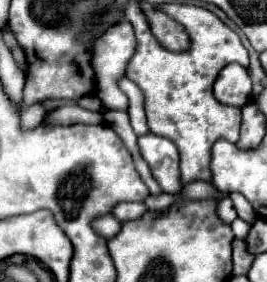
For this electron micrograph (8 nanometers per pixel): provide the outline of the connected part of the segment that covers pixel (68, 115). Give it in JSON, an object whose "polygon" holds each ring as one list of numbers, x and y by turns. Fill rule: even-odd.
{"polygon":[[71,104,71,106,61,106,53,112,47,114,47,120,51,124,103,124,103,114,101,112,89,112,77,104]]}

